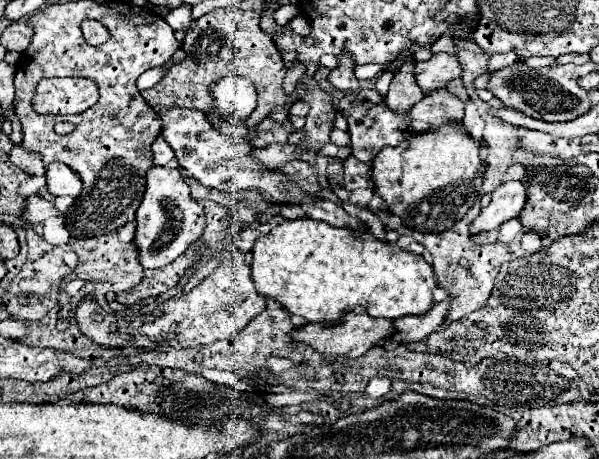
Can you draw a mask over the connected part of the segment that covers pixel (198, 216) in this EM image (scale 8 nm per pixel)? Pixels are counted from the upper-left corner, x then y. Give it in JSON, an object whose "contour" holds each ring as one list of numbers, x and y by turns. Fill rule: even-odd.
{"contour":[[152,167,146,175,146,193,140,207,136,209,136,237,134,245,138,249,138,261,144,269,158,269,172,263,184,249,196,241,206,227,204,207,192,199,190,185,178,169]]}

